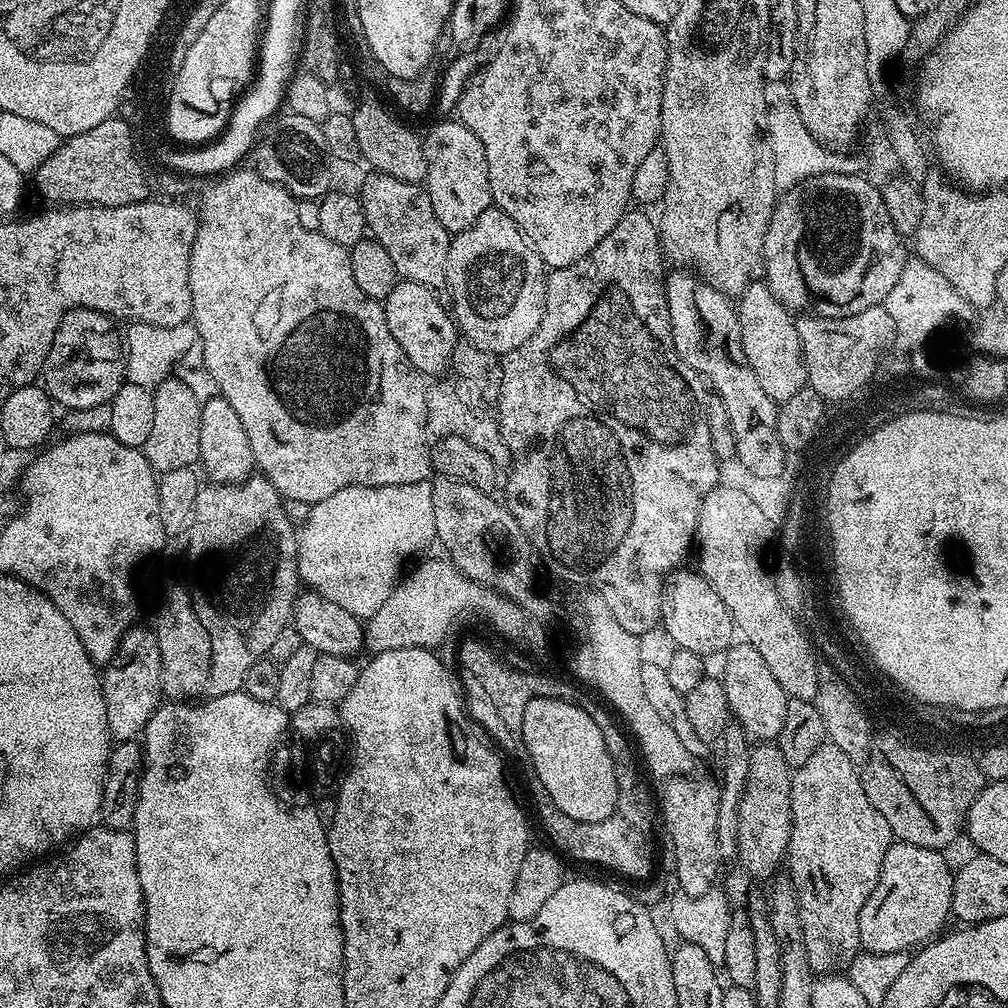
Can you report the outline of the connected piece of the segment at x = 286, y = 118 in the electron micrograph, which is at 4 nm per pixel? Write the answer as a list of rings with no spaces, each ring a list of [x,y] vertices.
[[[280,114],[267,121],[251,149],[250,160],[258,175],[266,178],[266,182],[282,186],[291,196],[315,200],[329,191],[330,157],[324,150],[320,125],[310,122],[310,118]]]

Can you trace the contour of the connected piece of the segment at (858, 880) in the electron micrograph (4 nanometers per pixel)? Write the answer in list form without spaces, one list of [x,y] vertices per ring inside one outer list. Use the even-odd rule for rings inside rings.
[[[831,742],[814,750],[804,765],[792,772],[790,806],[792,833],[788,843],[786,872],[788,868],[787,875],[796,888],[810,966],[816,974],[836,974],[847,969],[848,963],[861,951],[858,918],[862,914],[862,906],[866,906],[866,898],[870,898],[874,886],[878,886],[882,862],[888,847],[894,843],[894,837],[890,826],[886,826],[886,818],[882,818],[882,814],[874,810],[870,798],[866,798],[858,767]]]

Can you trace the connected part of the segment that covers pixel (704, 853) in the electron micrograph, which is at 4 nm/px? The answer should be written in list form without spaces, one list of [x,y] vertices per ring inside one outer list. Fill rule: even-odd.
[[[696,775],[669,779],[664,788],[664,828],[676,859],[676,880],[679,891],[691,896],[710,891],[717,883],[716,871],[722,867],[718,850],[720,784]]]

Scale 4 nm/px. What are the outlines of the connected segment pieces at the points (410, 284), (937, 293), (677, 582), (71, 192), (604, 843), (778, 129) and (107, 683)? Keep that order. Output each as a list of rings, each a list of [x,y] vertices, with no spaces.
[[[401,279],[382,302],[386,326],[390,326],[394,342],[402,346],[402,354],[406,354],[406,358],[415,366],[417,372],[425,377],[432,376],[431,378],[449,371],[452,352],[458,343],[456,321],[450,315],[449,309],[445,305],[444,308],[440,305],[440,300],[436,296],[439,295],[431,288],[413,280]]]
[[[919,258],[905,259],[902,274],[898,274],[898,282],[894,282],[890,294],[886,294],[883,305],[892,313],[892,319],[896,321],[894,328],[899,329],[900,345],[905,347],[920,340],[921,335],[943,316],[950,316],[969,326],[975,325],[978,316],[973,304],[966,302],[966,298],[962,298],[962,294],[958,294],[958,290],[954,290],[954,286],[950,286],[950,282],[946,282],[938,270],[934,270],[934,266],[926,266],[926,262]]]
[[[676,570],[664,582],[662,606],[660,607],[660,624],[668,631],[671,642],[677,648],[694,650],[694,654],[705,658],[723,653],[733,643],[734,625],[732,612],[726,610],[726,602],[718,598],[714,586],[706,582],[699,571],[680,572]]]
[[[124,118],[98,122],[98,126],[82,130],[82,134],[69,136],[38,166],[34,173],[37,197],[43,201],[48,196],[57,199],[76,197],[83,200],[100,200],[120,204],[144,195],[144,181],[132,160],[128,148],[129,128]]]
[[[540,796],[539,806],[534,808],[535,815],[544,812],[543,818],[538,820],[539,827],[544,828],[548,835],[547,843],[557,853],[565,857],[573,856],[584,864],[597,864],[600,868],[613,868],[620,876],[629,876],[632,882],[644,882],[653,875],[652,848],[648,845],[649,837],[638,831],[626,818],[619,814],[606,818],[602,822],[578,822],[570,818],[570,814],[562,814],[558,806],[547,796]]]
[[[769,109],[766,130],[774,157],[775,184],[779,189],[787,190],[811,176],[821,176],[824,173],[846,173],[857,175],[862,168],[859,160],[841,151],[834,151],[817,143],[808,130],[802,127],[795,109]]]
[[[134,626],[124,635],[116,655],[108,661],[102,672],[108,735],[116,742],[139,737],[148,724],[148,719],[162,703],[162,658],[158,650],[158,638],[151,627],[140,627]]]

